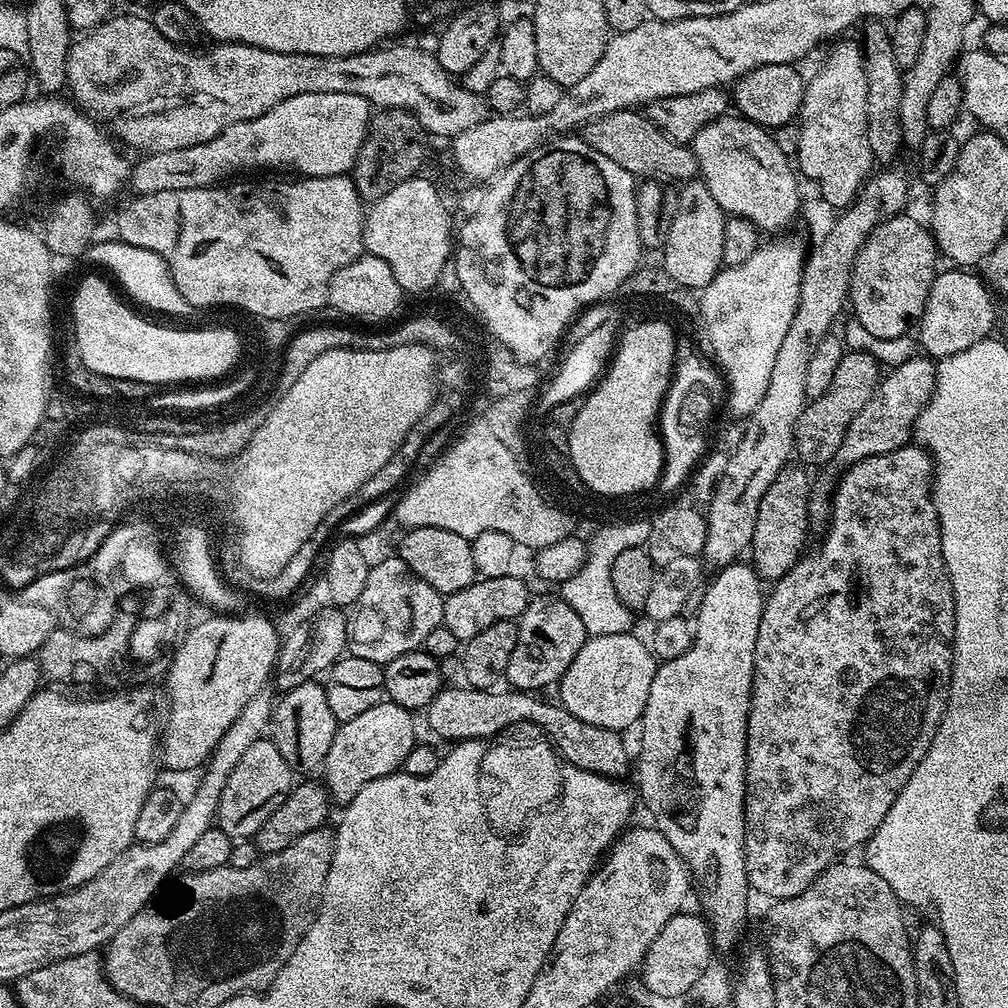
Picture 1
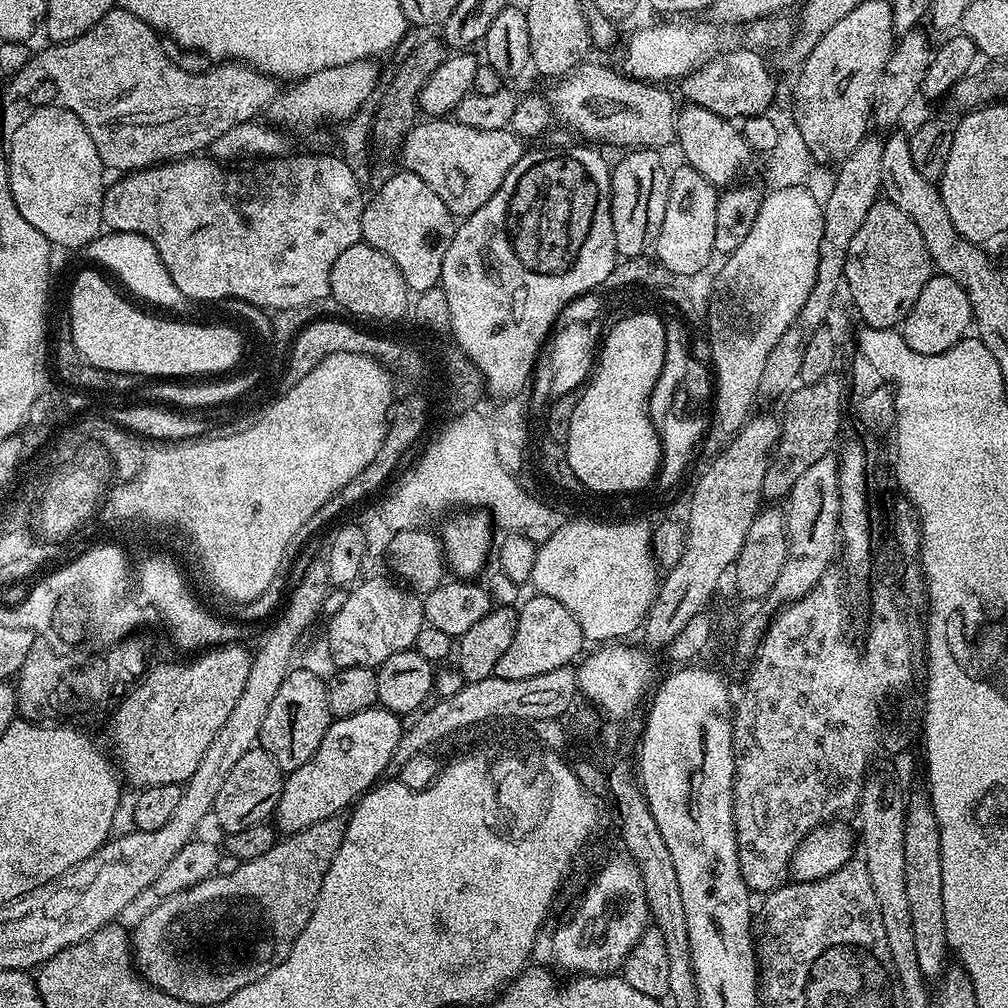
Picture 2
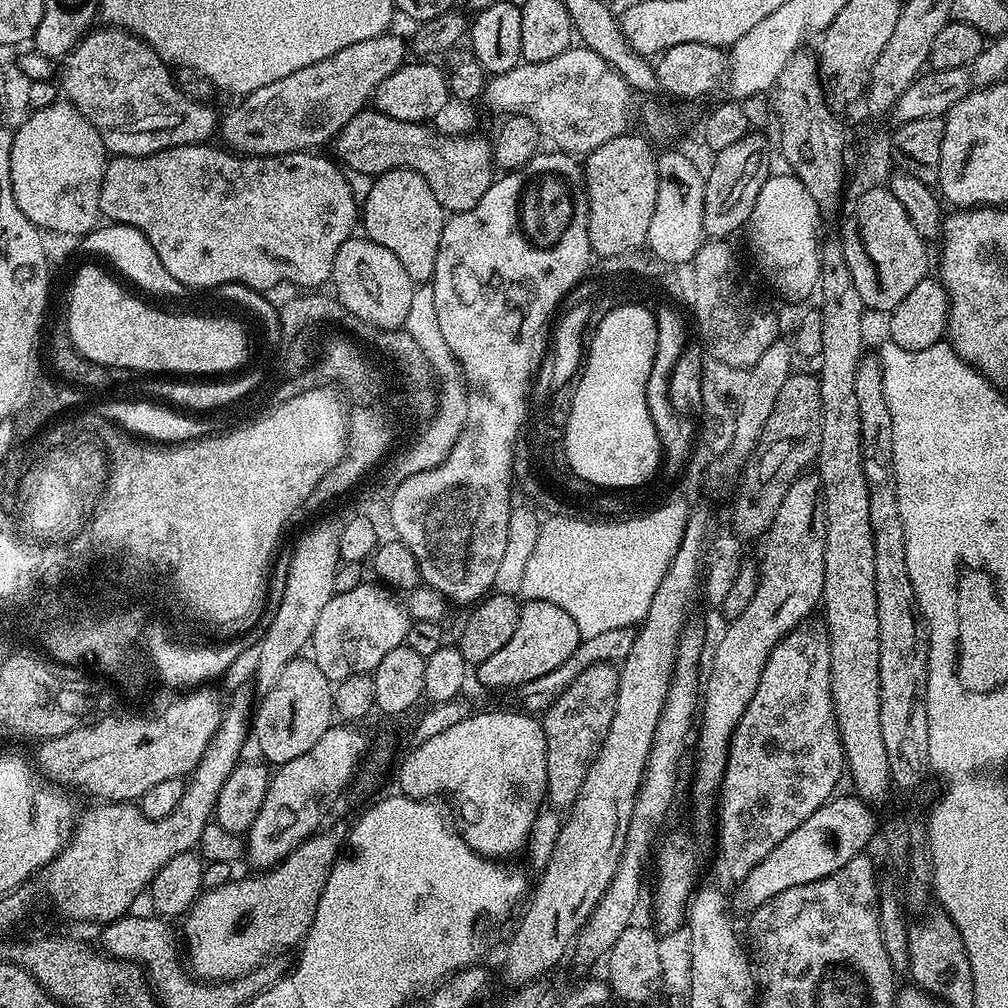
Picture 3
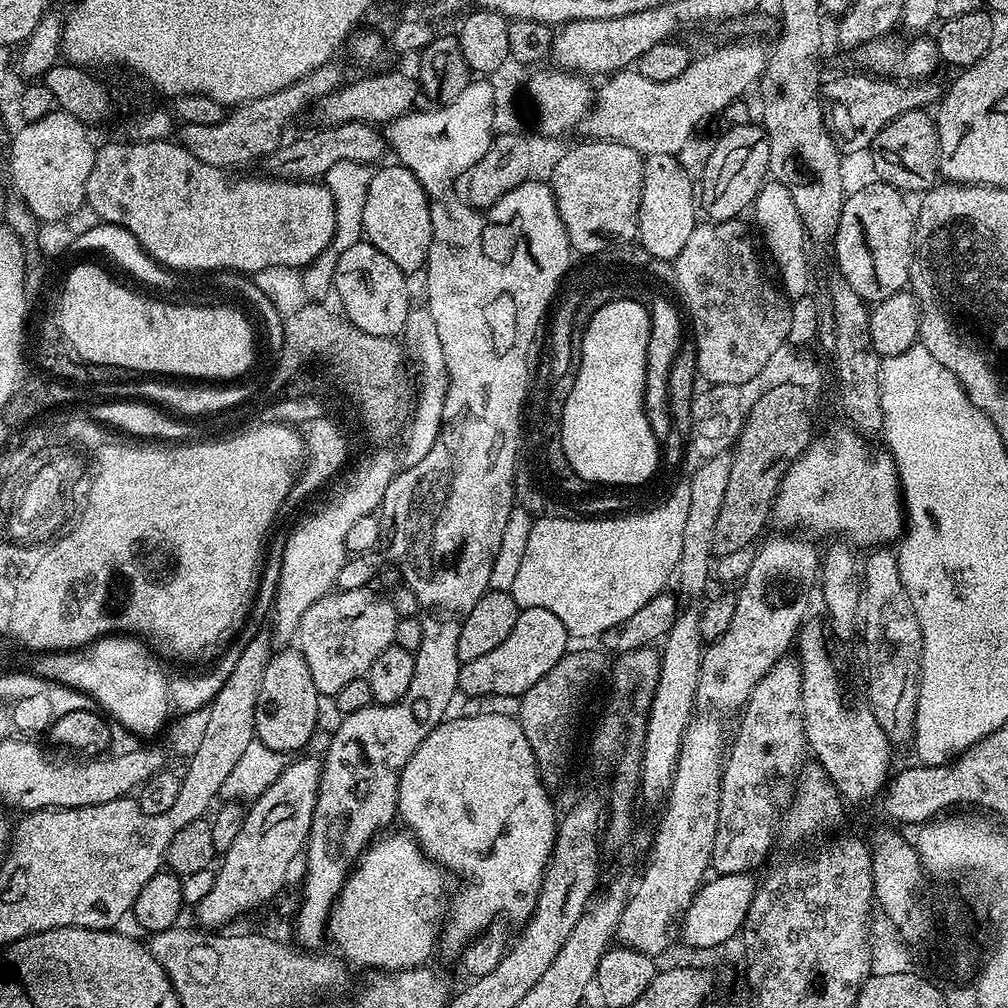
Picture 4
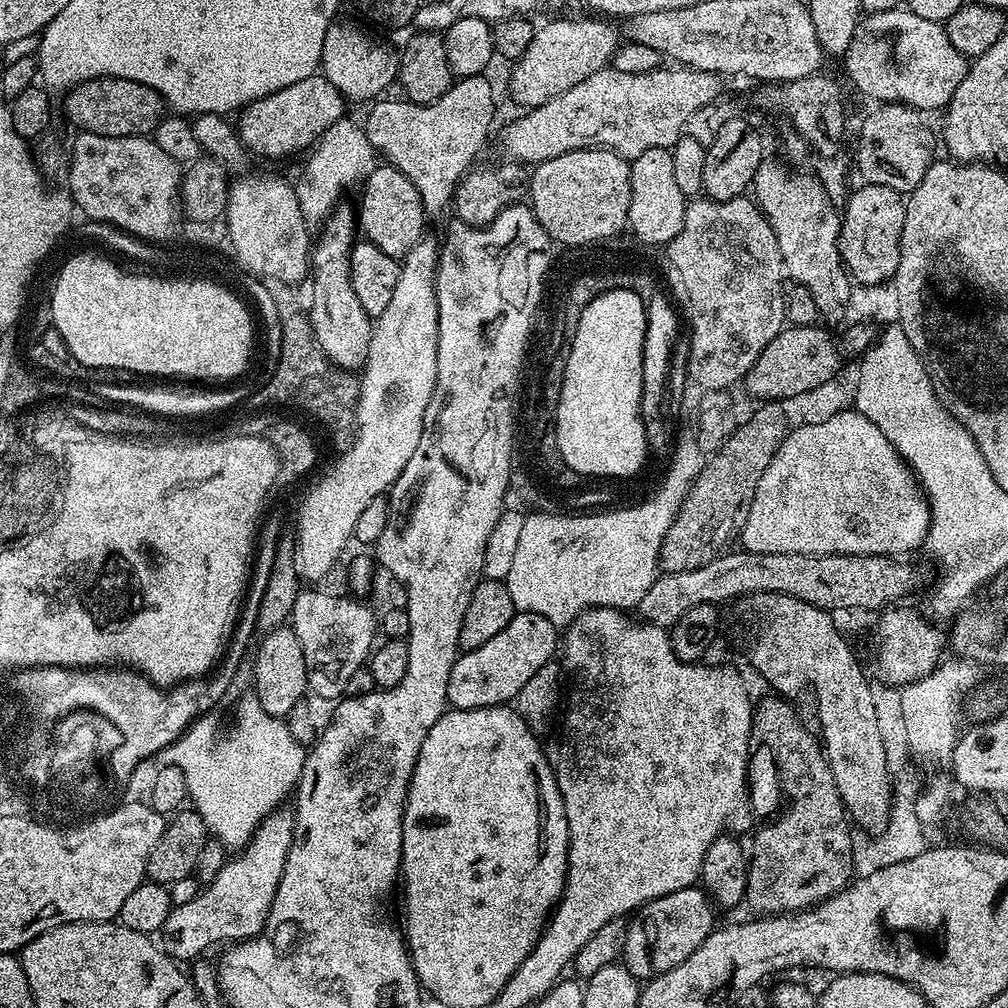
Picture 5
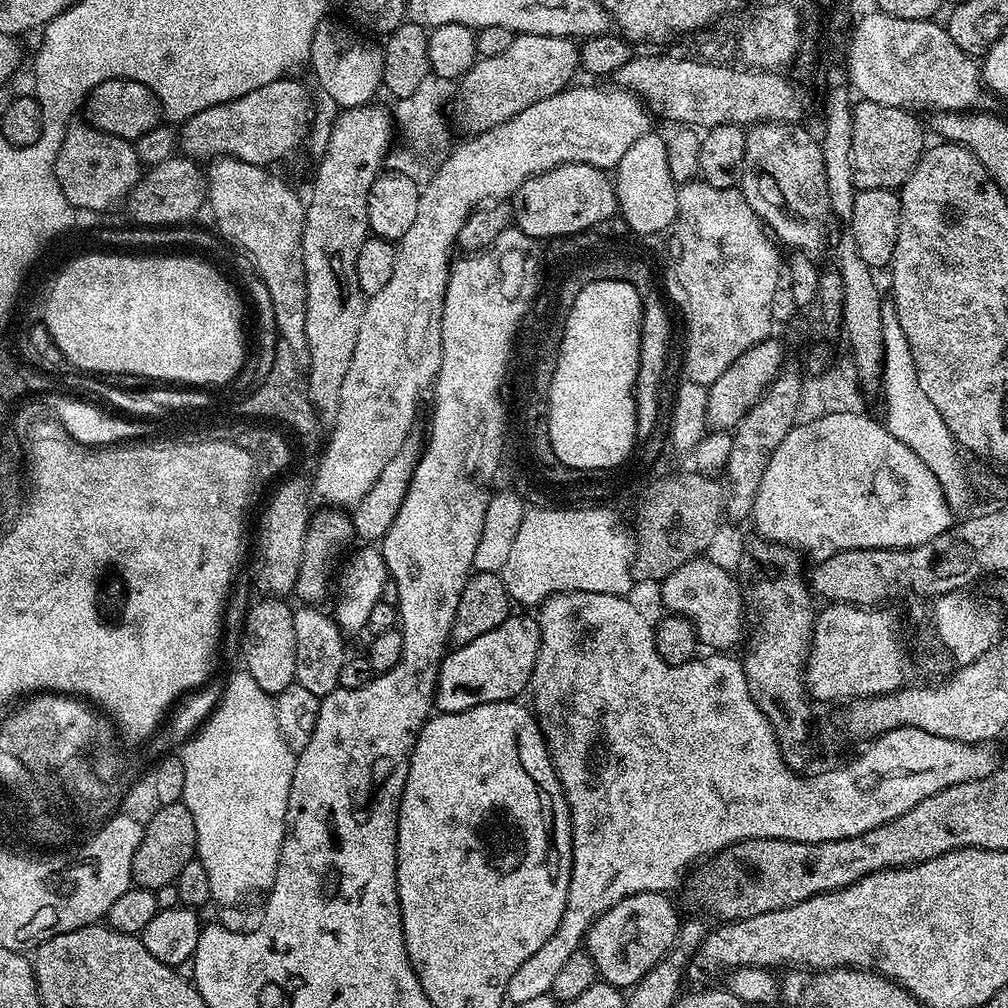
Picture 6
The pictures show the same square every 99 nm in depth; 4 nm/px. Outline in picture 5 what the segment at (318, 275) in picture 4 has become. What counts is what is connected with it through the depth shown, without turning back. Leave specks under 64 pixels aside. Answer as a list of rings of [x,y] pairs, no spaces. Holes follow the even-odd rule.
[[[345,116],[334,122],[333,126],[323,132],[320,139],[309,153],[310,158],[307,160],[298,180],[294,182],[295,194],[298,198],[300,212],[310,226],[316,226],[325,219],[332,210],[335,209],[336,201],[346,190],[354,185],[356,187],[371,174],[378,164],[378,154],[365,134],[363,127],[356,121],[351,120],[351,117]]]

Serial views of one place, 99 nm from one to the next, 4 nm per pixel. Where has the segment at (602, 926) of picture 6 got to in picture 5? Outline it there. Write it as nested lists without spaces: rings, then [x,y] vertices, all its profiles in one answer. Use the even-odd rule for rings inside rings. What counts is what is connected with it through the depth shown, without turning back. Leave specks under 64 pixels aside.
[[[693,886],[678,890],[674,894],[666,894],[662,898],[651,900],[649,904],[645,904],[643,908],[639,909],[638,914],[631,917],[632,924],[630,920],[630,923],[625,927],[622,949],[624,967],[628,968],[630,974],[637,980],[647,982],[653,976],[674,970],[674,966],[686,962],[686,958],[690,958],[690,954],[694,954],[694,950],[698,950],[698,946],[702,946],[702,942],[706,942],[706,938],[717,923],[717,921],[715,922],[716,916],[712,913],[711,902],[713,903],[709,893],[703,887]]]

